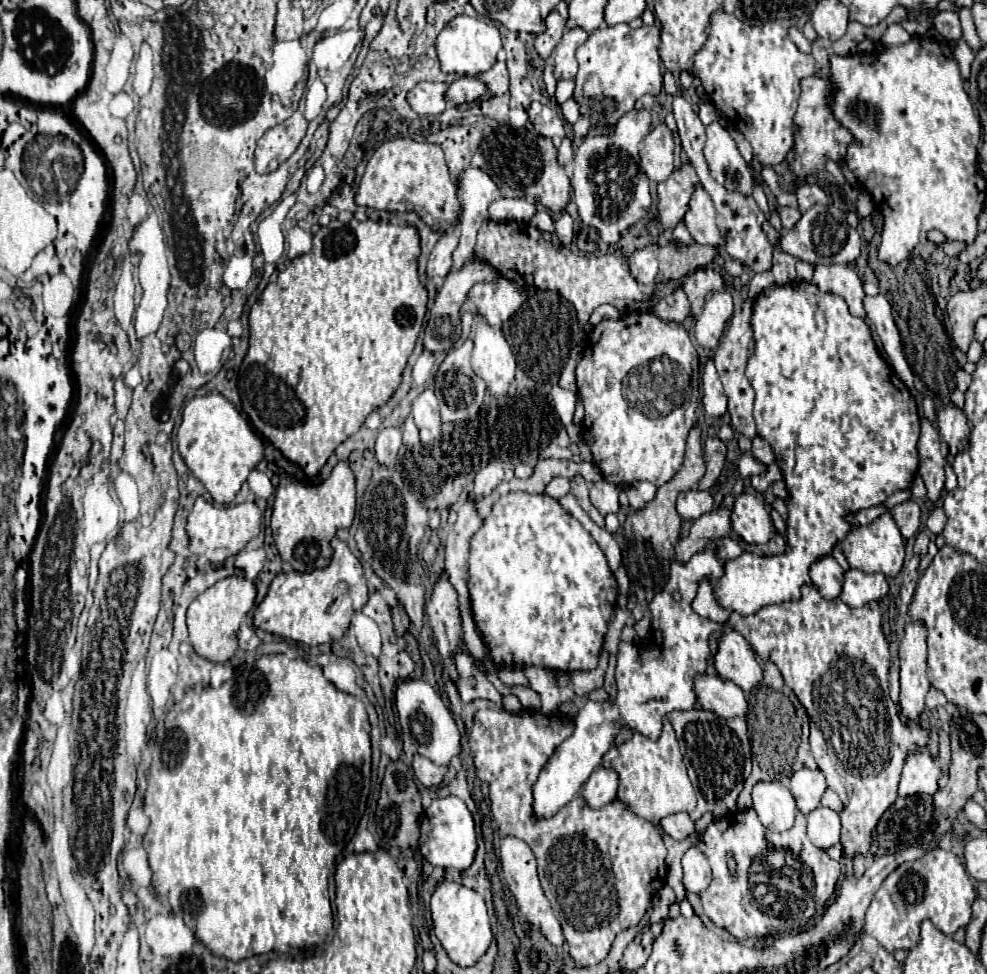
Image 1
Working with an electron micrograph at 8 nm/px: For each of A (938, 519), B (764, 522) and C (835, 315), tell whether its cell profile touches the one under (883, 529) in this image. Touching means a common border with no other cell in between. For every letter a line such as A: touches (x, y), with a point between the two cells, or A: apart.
A: apart
B: apart
C: touches (844, 536)

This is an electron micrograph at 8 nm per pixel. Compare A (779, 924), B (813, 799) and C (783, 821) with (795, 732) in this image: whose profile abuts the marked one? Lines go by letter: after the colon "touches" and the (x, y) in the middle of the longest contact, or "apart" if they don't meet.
A: touches (743, 809)
B: touches (800, 768)
C: touches (759, 781)

